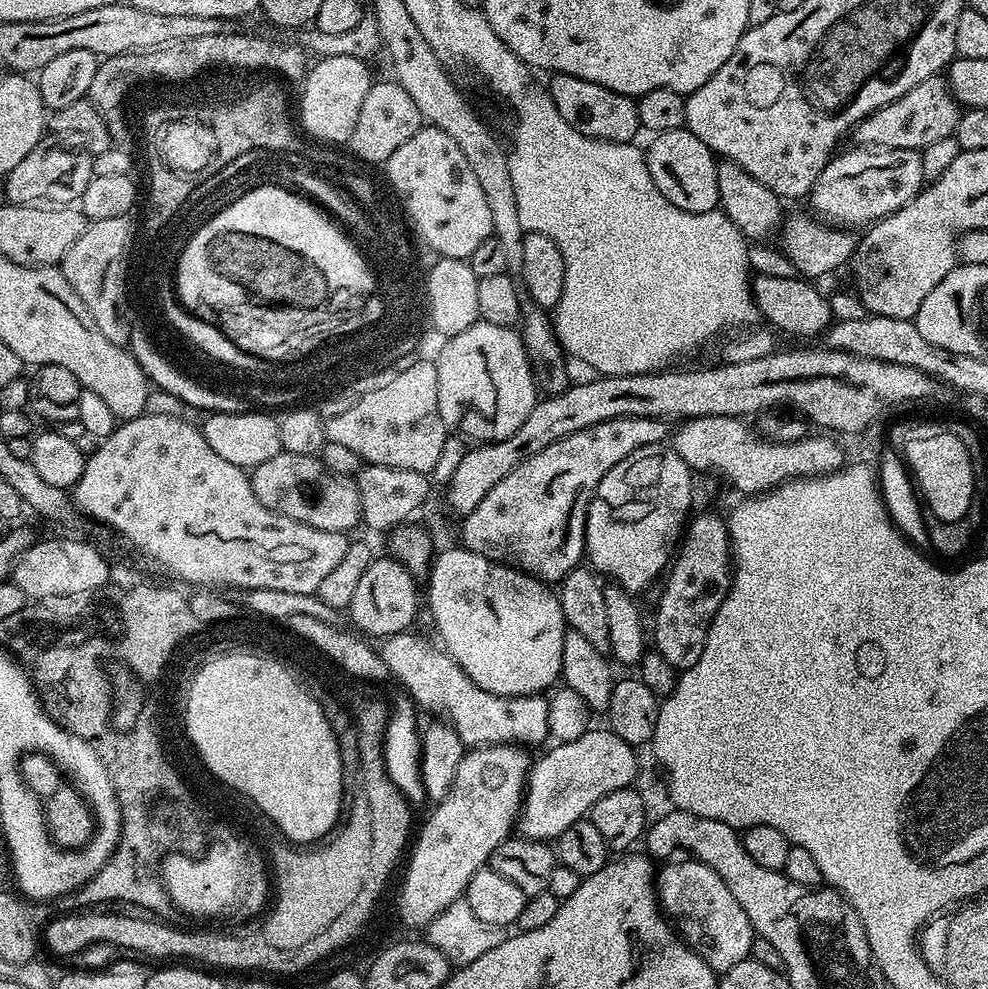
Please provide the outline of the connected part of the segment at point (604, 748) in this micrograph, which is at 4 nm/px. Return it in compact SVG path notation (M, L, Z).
M589 730L573 741L557 743L529 767L518 817L519 835L531 840L555 841L576 820L585 819L598 798L633 783L637 749L618 738L618 734L603 731Z

